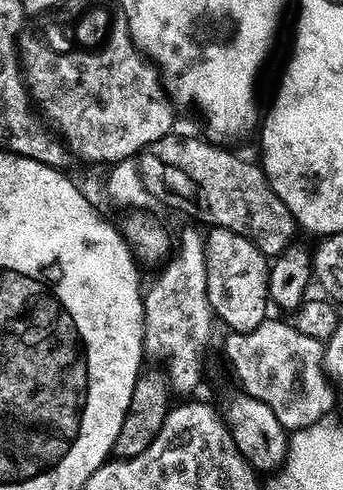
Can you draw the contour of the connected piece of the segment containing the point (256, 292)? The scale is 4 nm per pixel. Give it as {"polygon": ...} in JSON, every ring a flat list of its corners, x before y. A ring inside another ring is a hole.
{"polygon":[[211,227,205,233,206,265,208,266,208,302,219,321,227,324,230,332,251,332,268,318,268,257,248,238,227,228]]}

